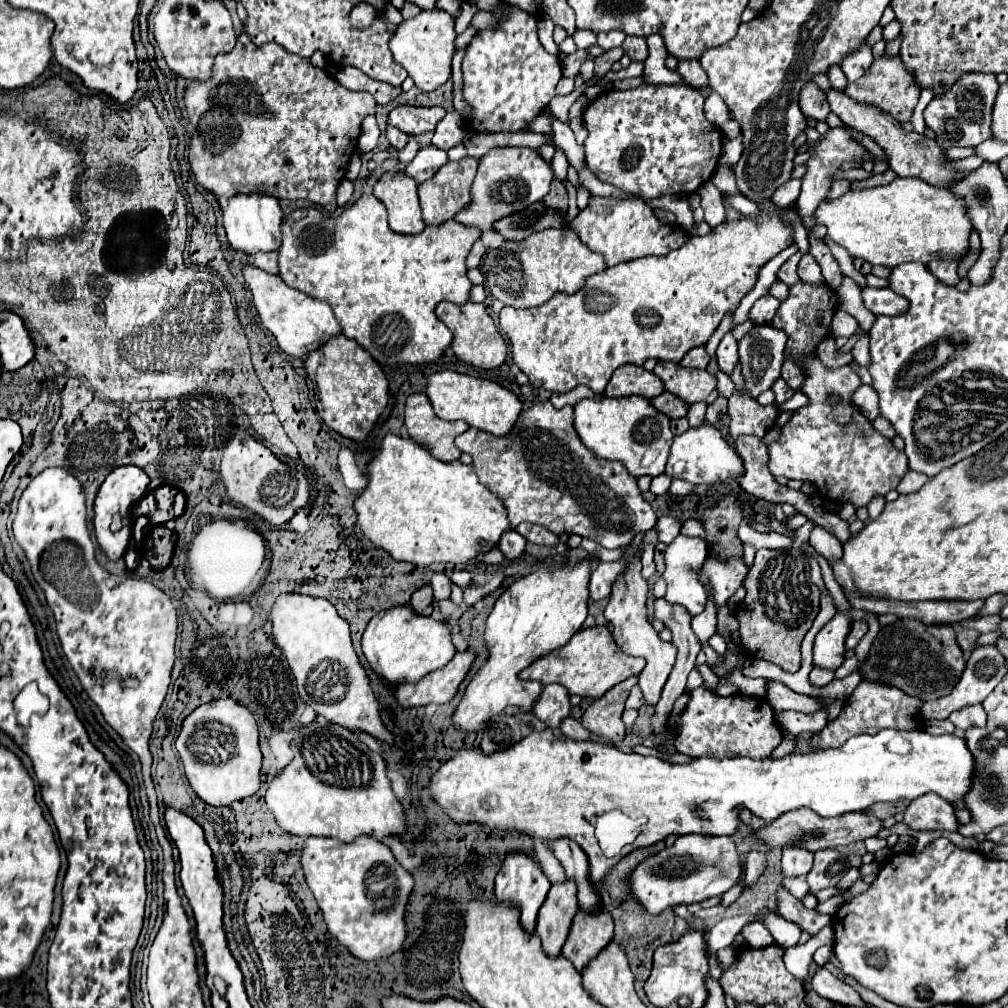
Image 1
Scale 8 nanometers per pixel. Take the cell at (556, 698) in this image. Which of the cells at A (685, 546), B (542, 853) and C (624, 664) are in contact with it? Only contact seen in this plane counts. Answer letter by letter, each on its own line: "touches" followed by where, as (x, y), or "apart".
A: apart
B: apart
C: touches (560, 685)

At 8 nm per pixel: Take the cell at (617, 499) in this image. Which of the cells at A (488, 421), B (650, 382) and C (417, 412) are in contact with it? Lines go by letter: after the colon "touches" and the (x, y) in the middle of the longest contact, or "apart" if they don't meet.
A: touches (493, 433)
B: apart
C: touches (454, 440)

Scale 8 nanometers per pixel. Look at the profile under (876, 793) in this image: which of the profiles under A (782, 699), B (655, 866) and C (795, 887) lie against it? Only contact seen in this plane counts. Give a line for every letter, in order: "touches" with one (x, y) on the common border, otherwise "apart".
A: apart
B: touches (704, 834)
C: apart

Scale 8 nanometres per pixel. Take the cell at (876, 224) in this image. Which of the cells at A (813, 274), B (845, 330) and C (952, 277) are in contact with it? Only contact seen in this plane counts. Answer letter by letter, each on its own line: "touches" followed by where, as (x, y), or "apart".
A: apart
B: apart
C: touches (943, 257)

